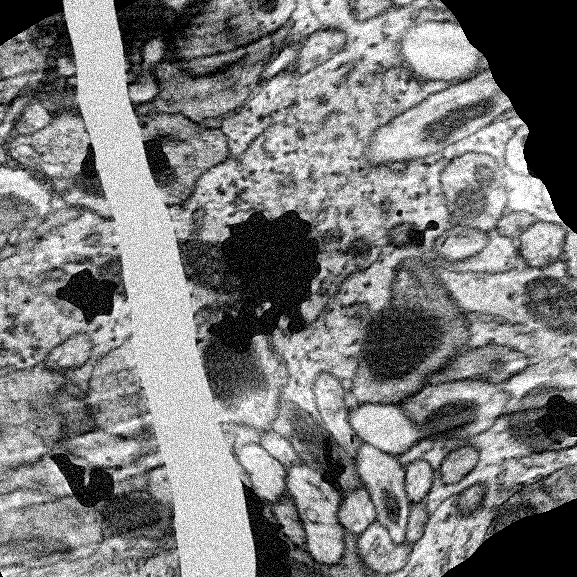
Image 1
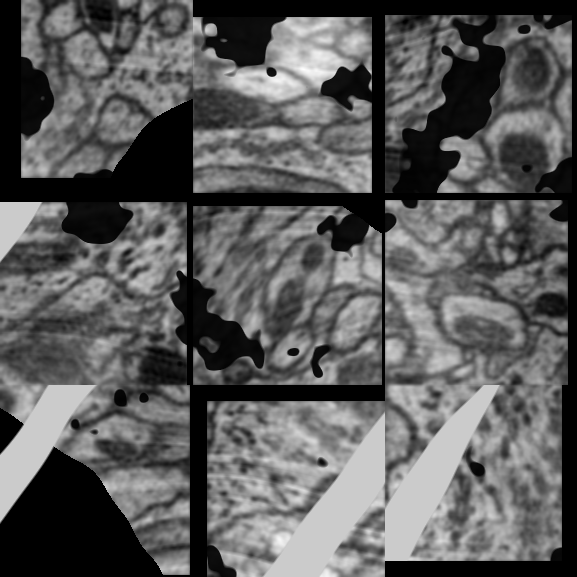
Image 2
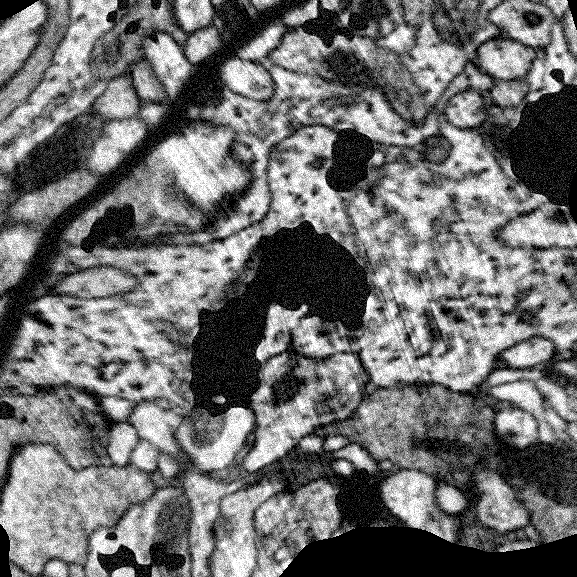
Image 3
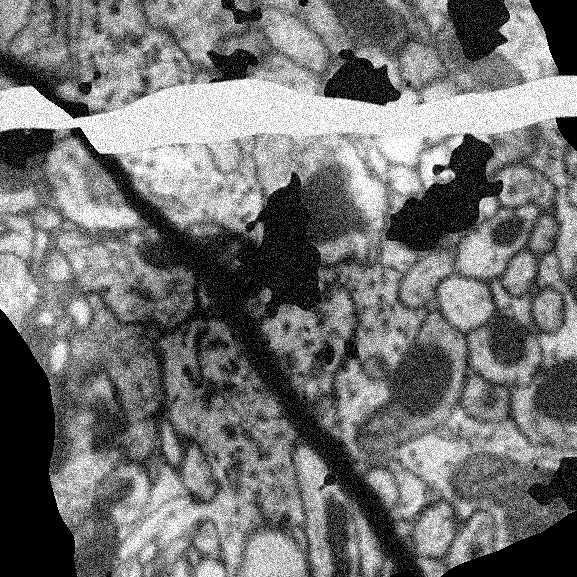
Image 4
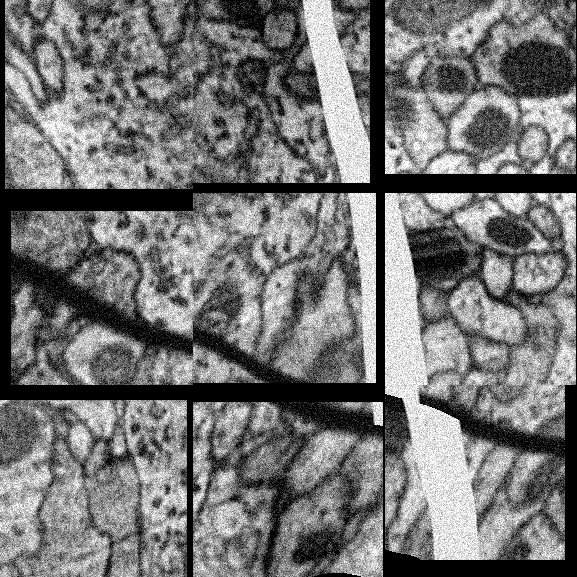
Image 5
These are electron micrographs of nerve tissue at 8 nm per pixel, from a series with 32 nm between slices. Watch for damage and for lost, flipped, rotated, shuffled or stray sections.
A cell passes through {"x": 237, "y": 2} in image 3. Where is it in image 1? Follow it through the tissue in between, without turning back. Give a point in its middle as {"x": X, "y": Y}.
{"x": 382, "y": 476}

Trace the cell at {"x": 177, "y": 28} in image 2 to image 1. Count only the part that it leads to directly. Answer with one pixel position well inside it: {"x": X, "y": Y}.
{"x": 472, "y": 497}

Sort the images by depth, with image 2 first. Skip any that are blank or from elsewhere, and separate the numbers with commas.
2, 5, 3, 4, 1

